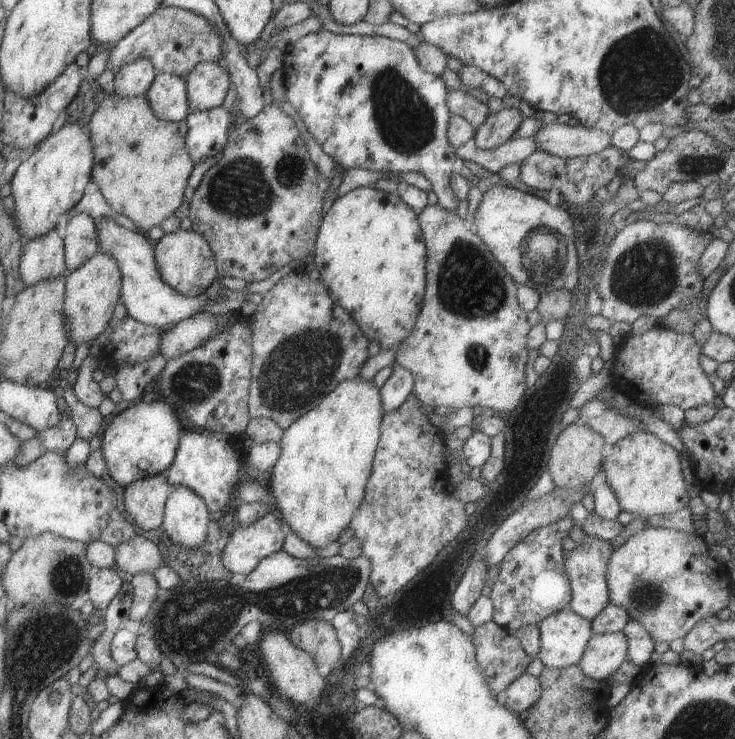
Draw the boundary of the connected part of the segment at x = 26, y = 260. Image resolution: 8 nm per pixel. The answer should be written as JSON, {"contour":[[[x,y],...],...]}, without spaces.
{"contour":[[[56,228],[23,242],[18,271],[25,287],[67,274],[64,244]]]}

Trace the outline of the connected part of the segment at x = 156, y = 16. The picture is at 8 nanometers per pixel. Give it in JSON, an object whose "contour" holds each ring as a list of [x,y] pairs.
{"contour":[[[159,6],[153,10],[151,15],[145,16],[138,24],[121,38],[114,45],[106,60],[105,69],[117,72],[126,64],[145,58],[157,72],[167,72],[173,76],[186,77],[193,66],[201,62],[223,62],[223,52],[221,52],[221,38],[219,34],[211,28],[211,24],[198,15],[197,12],[189,10]]]}

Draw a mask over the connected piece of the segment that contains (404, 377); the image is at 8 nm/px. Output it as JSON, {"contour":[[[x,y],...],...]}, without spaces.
{"contour":[[[393,364],[391,375],[379,389],[383,414],[399,408],[412,393],[413,378],[409,370]]]}

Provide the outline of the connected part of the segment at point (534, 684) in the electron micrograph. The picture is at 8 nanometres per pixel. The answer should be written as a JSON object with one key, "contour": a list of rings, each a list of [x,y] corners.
{"contour":[[[525,672],[517,676],[505,688],[501,703],[505,708],[509,708],[511,712],[517,712],[519,714],[526,708],[529,708],[529,706],[533,706],[533,702],[537,702],[540,692],[540,682],[536,677]]]}

